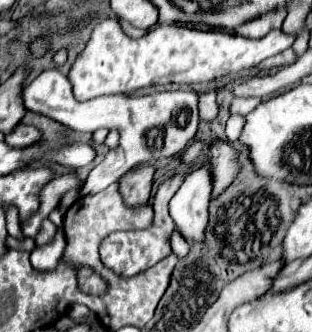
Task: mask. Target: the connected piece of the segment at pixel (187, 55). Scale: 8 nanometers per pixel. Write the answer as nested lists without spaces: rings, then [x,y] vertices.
[[[103,19],[95,25],[81,57],[71,67],[69,81],[79,101],[87,101],[99,95],[129,93],[149,85],[167,83],[201,83],[223,77],[227,73],[239,73],[253,69],[263,59],[289,49],[295,35],[283,33],[281,29],[267,33],[263,39],[247,39],[225,31],[199,31],[179,25],[157,25],[145,37],[127,37],[117,19]]]

